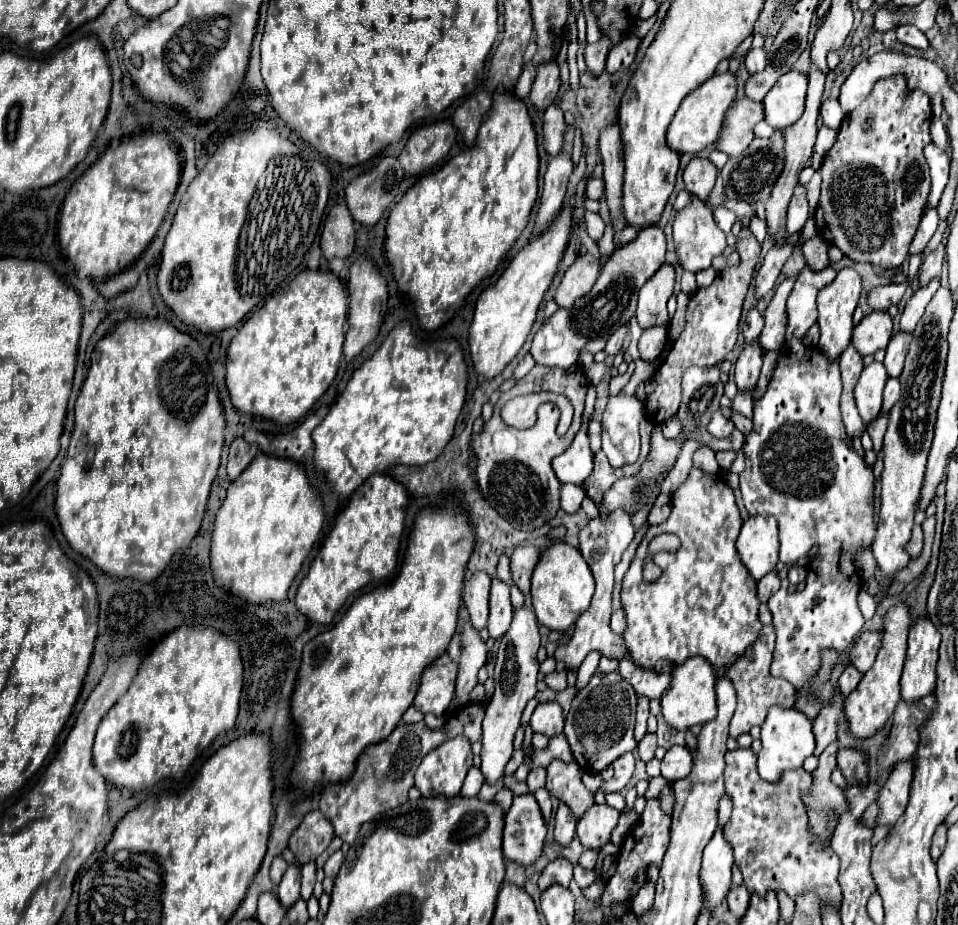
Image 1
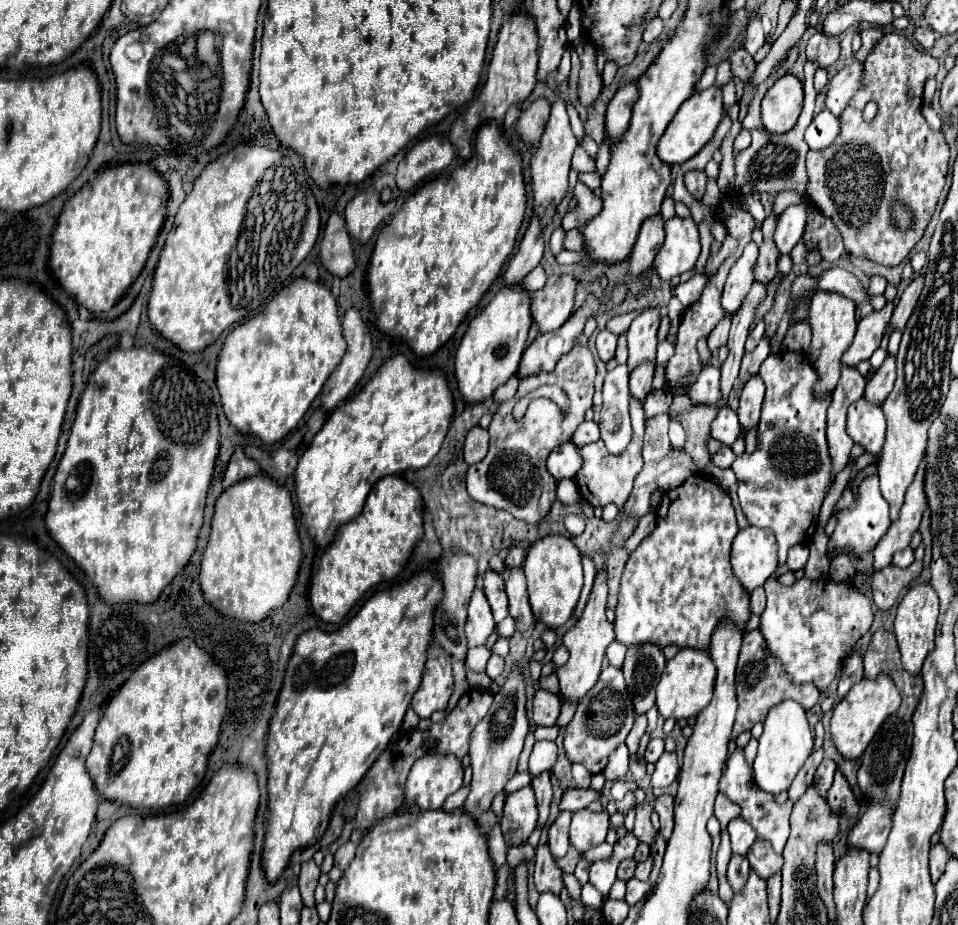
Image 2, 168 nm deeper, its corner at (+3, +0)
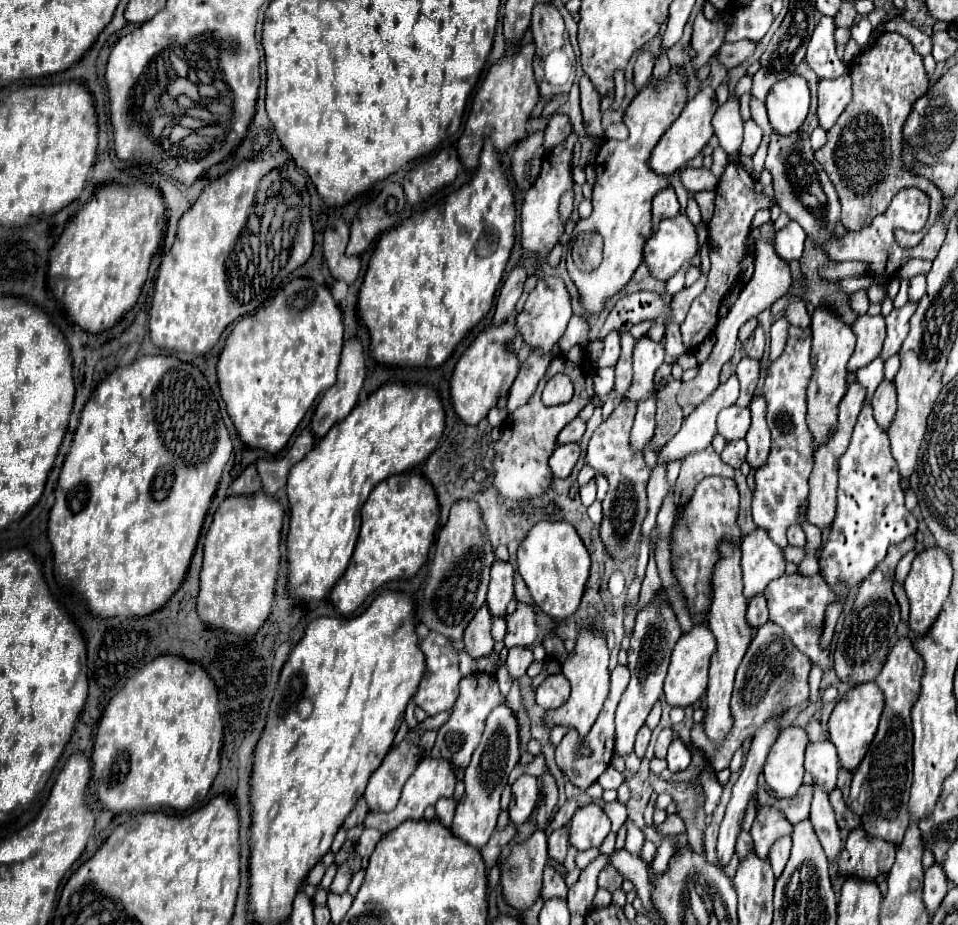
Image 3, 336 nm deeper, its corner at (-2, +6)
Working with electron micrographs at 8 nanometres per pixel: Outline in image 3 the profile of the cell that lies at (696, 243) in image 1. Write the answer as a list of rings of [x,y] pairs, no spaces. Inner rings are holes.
[[[685,213],[663,219],[645,243],[645,263],[655,279],[667,281],[697,251],[697,233]]]

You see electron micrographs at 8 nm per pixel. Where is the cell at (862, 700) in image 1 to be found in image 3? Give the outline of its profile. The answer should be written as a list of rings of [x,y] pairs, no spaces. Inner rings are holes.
[[[861,683],[851,687],[845,697],[843,703],[837,703],[831,717],[829,717],[829,741],[837,747],[839,751],[839,765],[847,771],[855,771],[857,765],[863,761],[877,725],[879,725],[879,717],[883,711],[883,693],[877,687],[877,683]]]

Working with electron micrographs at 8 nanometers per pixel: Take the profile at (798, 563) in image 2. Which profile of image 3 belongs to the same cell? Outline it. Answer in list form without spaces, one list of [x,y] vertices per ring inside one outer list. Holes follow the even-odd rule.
[[[791,525],[787,529],[787,539],[789,539],[789,545],[793,545],[793,547],[801,547],[801,549],[805,547],[805,533],[799,525]]]

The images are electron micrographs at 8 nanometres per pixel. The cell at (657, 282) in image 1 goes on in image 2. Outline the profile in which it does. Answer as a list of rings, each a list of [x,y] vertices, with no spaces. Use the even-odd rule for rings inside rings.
[[[648,305],[626,331],[628,339],[628,367],[630,371],[644,359],[656,359],[660,311],[656,305]]]

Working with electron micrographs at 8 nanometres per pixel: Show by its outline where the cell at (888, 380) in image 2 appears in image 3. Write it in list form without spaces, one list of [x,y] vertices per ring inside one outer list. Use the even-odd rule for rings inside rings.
[[[883,381],[871,401],[873,413],[875,413],[875,421],[881,425],[881,429],[889,431],[889,425],[893,421],[893,413],[897,409],[897,401],[895,401],[895,389],[891,381]]]

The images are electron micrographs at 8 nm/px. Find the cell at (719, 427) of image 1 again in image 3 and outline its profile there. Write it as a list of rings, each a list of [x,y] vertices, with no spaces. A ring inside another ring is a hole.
[[[731,405],[727,409],[723,409],[717,417],[717,433],[723,435],[727,441],[735,441],[735,439],[743,439],[749,431],[751,425],[751,413],[745,407],[737,407]]]

